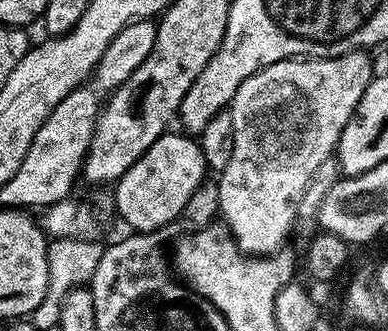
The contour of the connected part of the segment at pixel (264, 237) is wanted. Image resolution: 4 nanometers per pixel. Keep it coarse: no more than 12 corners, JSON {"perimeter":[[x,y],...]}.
{"perimeter":[[369,55],[289,58],[228,105],[218,211],[281,249],[370,85]]}

